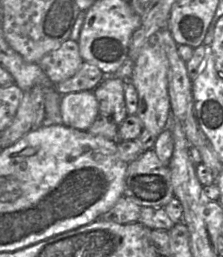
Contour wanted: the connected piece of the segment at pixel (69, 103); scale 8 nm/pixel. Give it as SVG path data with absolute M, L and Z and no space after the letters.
M93 91L63 95L60 100L62 124L87 131L99 114L99 105Z

